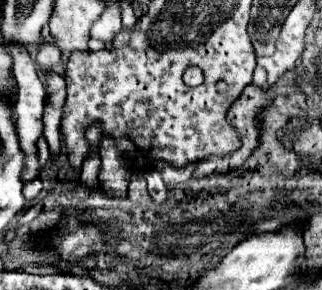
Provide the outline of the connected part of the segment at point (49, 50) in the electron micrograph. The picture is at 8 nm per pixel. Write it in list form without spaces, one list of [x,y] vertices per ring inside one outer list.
[[[43,42],[43,44],[39,46],[39,54],[37,54],[37,64],[39,64],[39,66],[43,66],[43,68],[47,70],[47,68],[51,68],[53,64],[57,64],[59,60],[61,60],[61,52],[59,52],[59,48],[57,48],[55,44]]]

